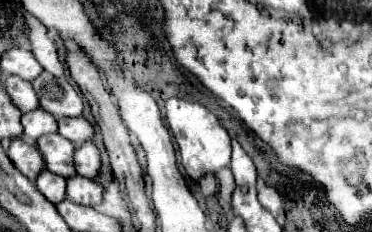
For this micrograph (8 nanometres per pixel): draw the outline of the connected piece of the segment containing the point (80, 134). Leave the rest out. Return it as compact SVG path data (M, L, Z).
M62 117L58 119L58 133L72 143L84 143L92 139L94 129L84 117Z

